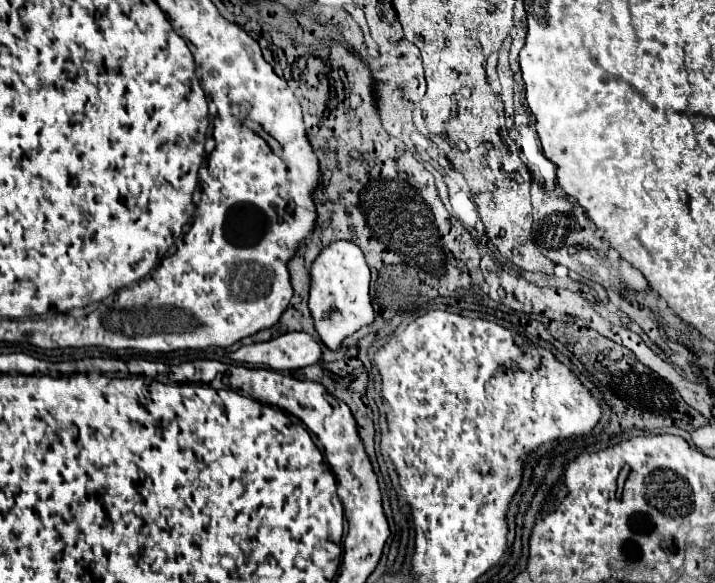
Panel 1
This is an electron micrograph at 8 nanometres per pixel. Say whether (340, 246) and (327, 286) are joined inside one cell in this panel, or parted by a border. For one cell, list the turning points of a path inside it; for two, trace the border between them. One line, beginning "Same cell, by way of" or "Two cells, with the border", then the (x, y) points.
Same cell, by way of (338, 269)

